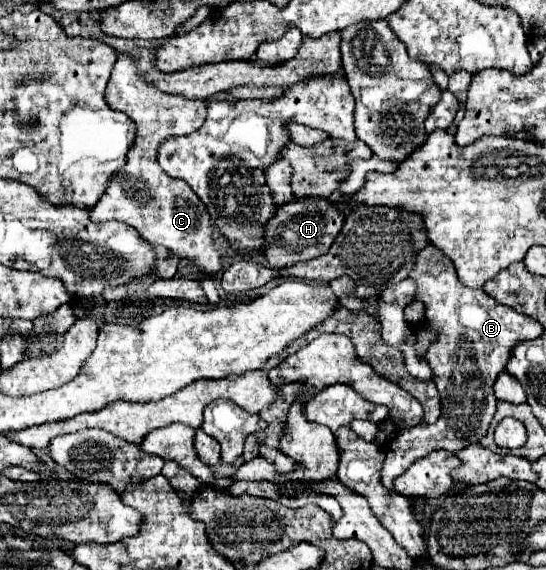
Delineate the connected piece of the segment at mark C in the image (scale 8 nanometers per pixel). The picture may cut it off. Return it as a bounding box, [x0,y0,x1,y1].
[90,54,224,274]

